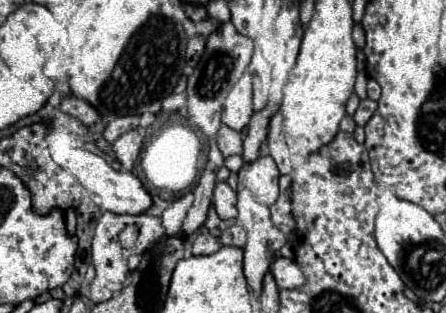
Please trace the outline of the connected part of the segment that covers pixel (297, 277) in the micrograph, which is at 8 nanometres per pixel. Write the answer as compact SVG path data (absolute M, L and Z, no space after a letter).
M278 256L272 264L270 264L270 274L274 276L278 288L298 288L304 284L304 274L298 268L298 264L290 258L282 258Z

